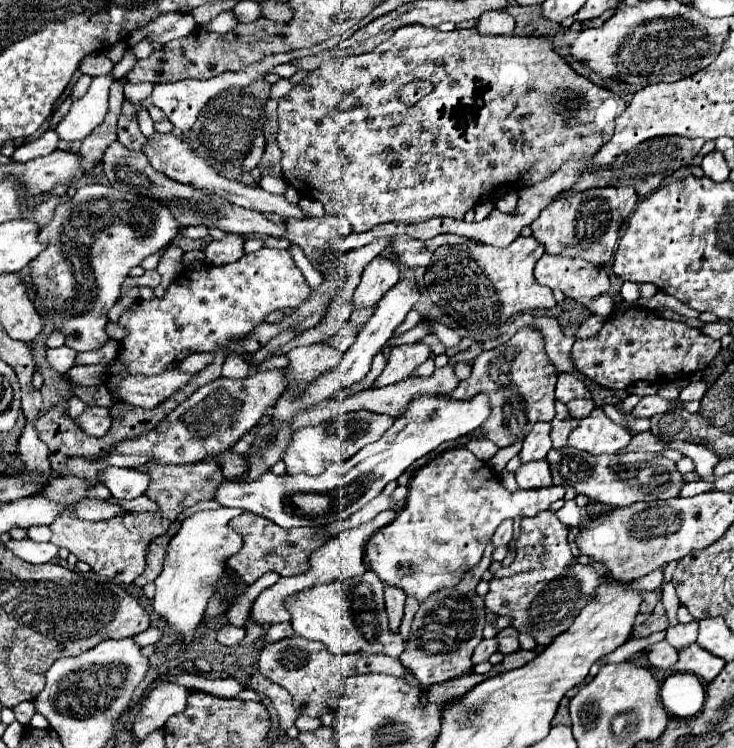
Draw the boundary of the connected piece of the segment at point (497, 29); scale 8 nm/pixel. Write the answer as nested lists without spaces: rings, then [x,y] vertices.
[[[487,11],[477,19],[475,27],[481,35],[511,35],[515,19],[507,11]]]

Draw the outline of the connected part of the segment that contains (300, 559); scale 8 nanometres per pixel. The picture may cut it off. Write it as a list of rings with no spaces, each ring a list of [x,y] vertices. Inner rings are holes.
[[[241,513],[239,517],[229,521],[231,527],[243,537],[243,547],[227,559],[227,565],[237,571],[243,583],[251,585],[267,571],[277,571],[283,577],[289,575],[301,575],[309,569],[309,557],[315,549],[319,549],[323,543],[327,543],[329,535],[325,535],[327,527],[299,527],[299,529],[279,529],[273,521],[267,521],[265,517],[253,515],[253,513]]]

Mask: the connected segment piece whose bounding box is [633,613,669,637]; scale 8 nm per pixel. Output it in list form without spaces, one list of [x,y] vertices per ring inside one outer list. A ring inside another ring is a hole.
[[[651,613],[649,619],[635,627],[633,629],[633,637],[645,637],[645,635],[651,635],[655,631],[665,631],[669,627],[669,621],[667,621],[667,615],[657,615],[657,613]]]

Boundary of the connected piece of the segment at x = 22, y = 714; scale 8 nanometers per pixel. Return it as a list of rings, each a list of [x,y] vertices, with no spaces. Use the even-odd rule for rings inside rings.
[[[23,701],[23,703],[15,705],[13,711],[15,711],[15,719],[17,719],[21,725],[29,725],[29,721],[31,721],[31,717],[33,717],[33,713],[35,713],[35,707],[33,707],[31,701]]]

